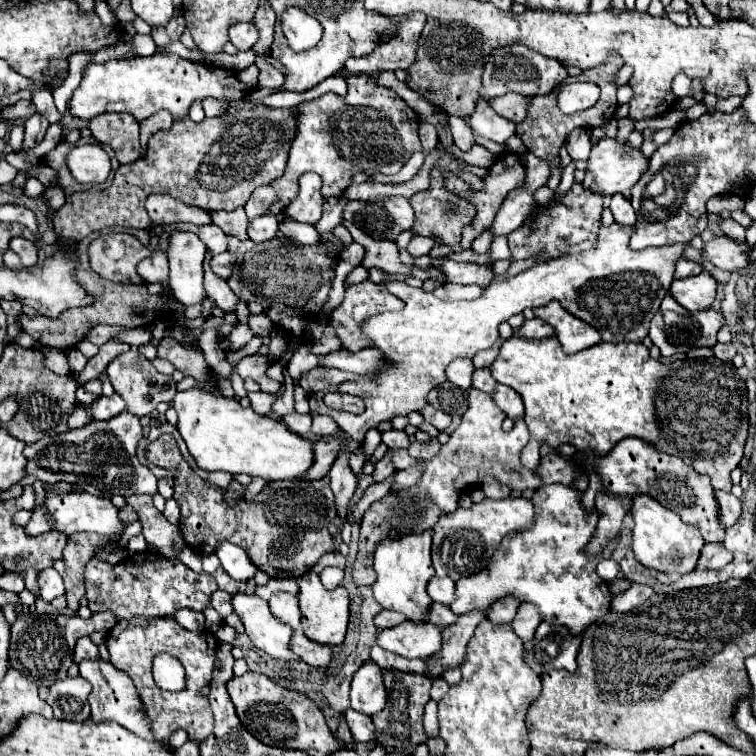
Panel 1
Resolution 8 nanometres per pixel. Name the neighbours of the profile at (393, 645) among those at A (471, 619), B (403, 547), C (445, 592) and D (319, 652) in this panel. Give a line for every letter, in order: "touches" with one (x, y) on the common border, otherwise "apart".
A: touches (441, 645)
B: touches (415, 622)
C: apart
D: apart

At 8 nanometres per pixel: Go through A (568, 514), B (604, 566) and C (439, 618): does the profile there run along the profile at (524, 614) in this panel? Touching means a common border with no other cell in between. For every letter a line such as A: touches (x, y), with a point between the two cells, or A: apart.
A: touches (535, 608)
B: apart
C: apart

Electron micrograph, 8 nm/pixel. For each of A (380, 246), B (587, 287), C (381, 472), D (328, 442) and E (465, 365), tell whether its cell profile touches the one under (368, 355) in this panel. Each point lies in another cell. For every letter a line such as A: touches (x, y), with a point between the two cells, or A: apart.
A: apart
B: touches (381, 361)
C: apart
D: apart
E: apart

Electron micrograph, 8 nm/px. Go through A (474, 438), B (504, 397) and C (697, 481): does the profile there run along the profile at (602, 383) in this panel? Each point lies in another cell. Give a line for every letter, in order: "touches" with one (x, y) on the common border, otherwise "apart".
A: touches (524, 446)
B: touches (518, 393)
C: touches (658, 451)

